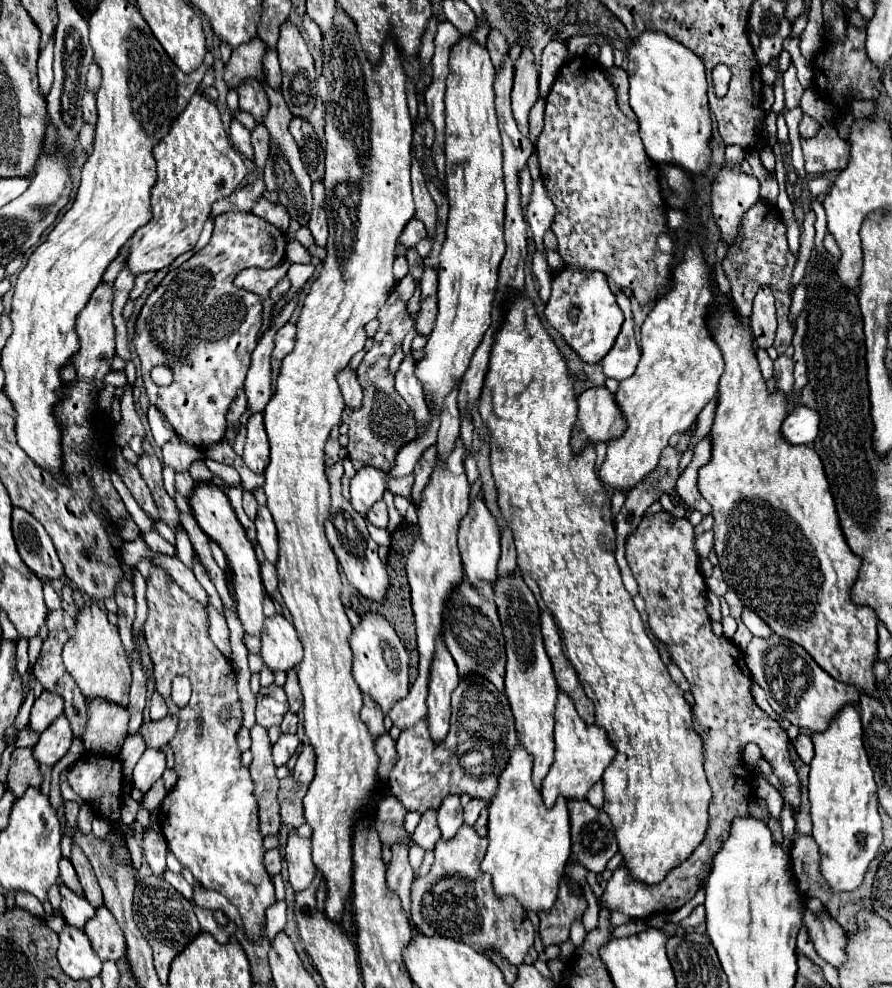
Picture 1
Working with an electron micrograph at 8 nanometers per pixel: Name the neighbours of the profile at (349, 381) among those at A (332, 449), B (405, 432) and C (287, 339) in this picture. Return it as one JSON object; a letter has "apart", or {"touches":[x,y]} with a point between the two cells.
{"A":"apart","B":{"touches":[361,390]},"C":"apart"}

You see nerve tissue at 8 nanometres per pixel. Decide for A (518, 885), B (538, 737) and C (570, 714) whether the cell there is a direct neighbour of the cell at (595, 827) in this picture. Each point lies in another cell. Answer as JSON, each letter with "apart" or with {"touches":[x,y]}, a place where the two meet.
{"A":{"touches":[570,829]},"B":"apart","C":{"touches":[576,799]}}

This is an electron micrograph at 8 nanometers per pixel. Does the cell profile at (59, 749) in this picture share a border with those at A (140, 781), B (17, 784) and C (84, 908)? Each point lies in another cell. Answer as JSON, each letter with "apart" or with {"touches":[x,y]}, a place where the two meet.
{"A":"apart","B":{"touches":[35,758]},"C":"apart"}

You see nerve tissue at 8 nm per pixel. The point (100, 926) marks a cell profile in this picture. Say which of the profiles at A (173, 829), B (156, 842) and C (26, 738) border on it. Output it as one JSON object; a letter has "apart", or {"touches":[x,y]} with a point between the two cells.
{"A":"apart","B":"apart","C":"apart"}

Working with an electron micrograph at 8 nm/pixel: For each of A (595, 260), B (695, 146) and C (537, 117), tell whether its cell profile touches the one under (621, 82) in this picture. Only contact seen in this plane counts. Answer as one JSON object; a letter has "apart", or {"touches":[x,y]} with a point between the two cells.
{"A":{"touches":[616,96]},"B":{"touches":[628,94]},"C":"apart"}

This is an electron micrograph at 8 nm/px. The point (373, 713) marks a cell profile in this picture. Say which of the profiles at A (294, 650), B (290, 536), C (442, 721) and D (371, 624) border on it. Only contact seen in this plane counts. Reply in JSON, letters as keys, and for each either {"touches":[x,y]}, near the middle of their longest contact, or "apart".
{"A":"apart","B":{"touches":[363,721]},"C":"apart","D":{"touches":[375,702]}}

